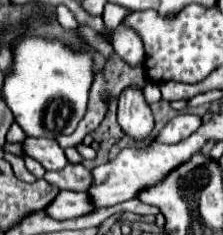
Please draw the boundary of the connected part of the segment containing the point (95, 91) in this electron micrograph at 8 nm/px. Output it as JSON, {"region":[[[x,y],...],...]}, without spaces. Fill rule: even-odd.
{"region":[[[112,54],[106,60],[106,66],[102,72],[96,74],[92,90],[90,90],[90,104],[88,104],[88,114],[80,122],[74,134],[70,136],[60,136],[56,138],[62,148],[68,146],[78,146],[86,134],[94,132],[102,118],[106,116],[108,104],[118,98],[118,94],[128,86],[146,86],[148,84],[148,74],[144,66],[130,66],[126,64],[118,54]]]}

